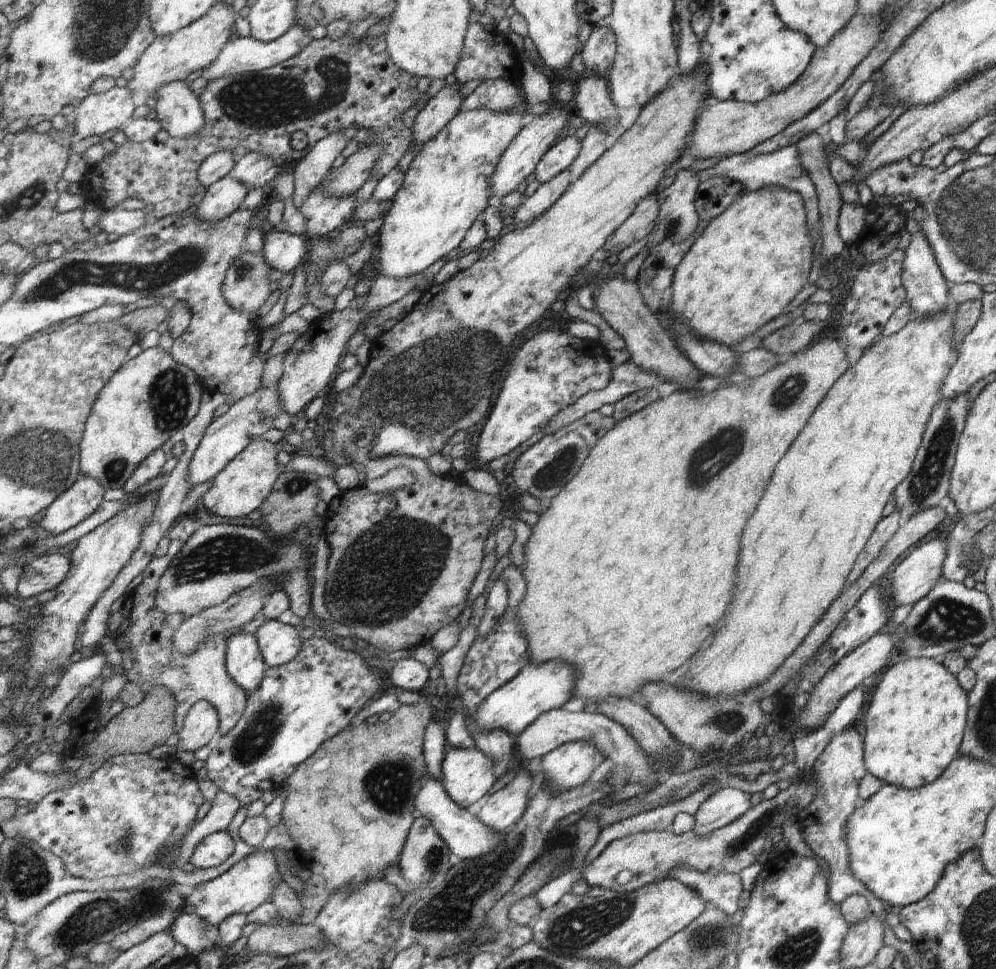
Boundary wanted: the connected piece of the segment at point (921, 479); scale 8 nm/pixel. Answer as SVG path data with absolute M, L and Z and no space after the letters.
M966 394L937 401L936 406L931 410L929 420L926 420L909 474L905 475L905 478L893 489L892 497L897 510L911 516L916 512L944 504L948 496L950 470L968 408Z

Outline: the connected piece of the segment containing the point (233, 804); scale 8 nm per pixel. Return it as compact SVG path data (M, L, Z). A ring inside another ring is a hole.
M219 791L209 814L186 834L181 856L175 866L183 868L184 864L189 863L196 846L201 844L204 838L227 830L241 807L241 801L237 797L225 791Z

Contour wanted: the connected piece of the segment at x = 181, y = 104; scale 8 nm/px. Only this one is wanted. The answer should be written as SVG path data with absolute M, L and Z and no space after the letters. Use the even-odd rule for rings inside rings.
M184 80L168 82L151 98L157 119L170 135L191 138L207 129L200 97Z

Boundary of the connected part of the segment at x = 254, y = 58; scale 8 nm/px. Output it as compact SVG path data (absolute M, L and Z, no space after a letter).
M295 24L289 29L289 32L271 42L261 42L252 36L239 37L235 35L224 46L220 57L203 72L203 76L208 82L211 82L229 75L249 74L280 65L282 62L295 58L306 46L311 44L313 39L307 35L306 31L301 25Z

